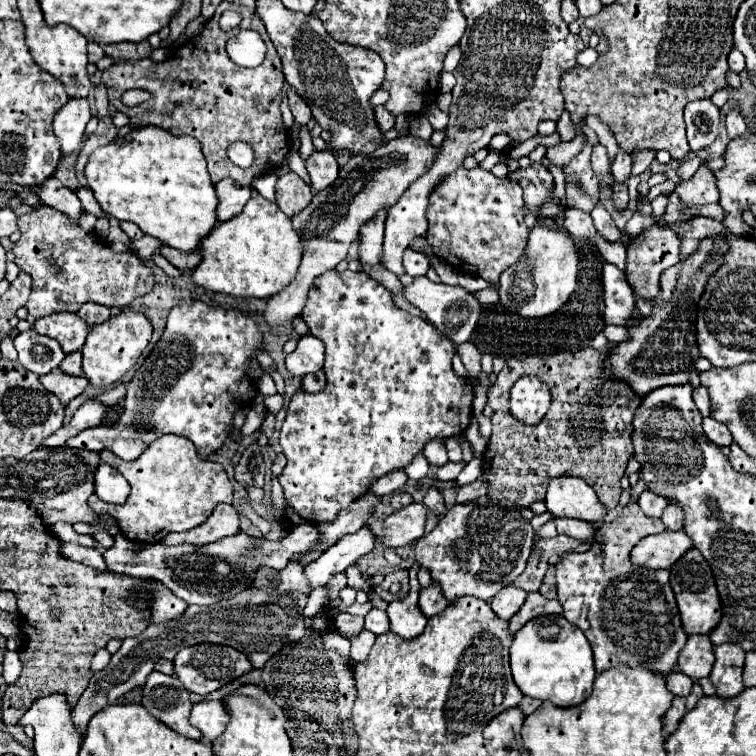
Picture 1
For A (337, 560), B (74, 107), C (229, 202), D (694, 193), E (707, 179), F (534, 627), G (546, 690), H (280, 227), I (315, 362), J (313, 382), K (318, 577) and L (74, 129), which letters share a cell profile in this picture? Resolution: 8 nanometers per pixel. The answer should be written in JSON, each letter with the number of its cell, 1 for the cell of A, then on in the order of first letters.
{"A":1,"B":2,"C":3,"D":4,"E":4,"F":5,"G":5,"H":6,"I":7,"J":8,"K":1,"L":2}

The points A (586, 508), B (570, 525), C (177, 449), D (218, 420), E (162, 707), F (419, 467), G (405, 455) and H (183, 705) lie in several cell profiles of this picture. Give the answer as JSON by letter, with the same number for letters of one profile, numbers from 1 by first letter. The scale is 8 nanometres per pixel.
{"A":1,"B":2,"C":3,"D":4,"E":5,"F":6,"G":7,"H":5}

